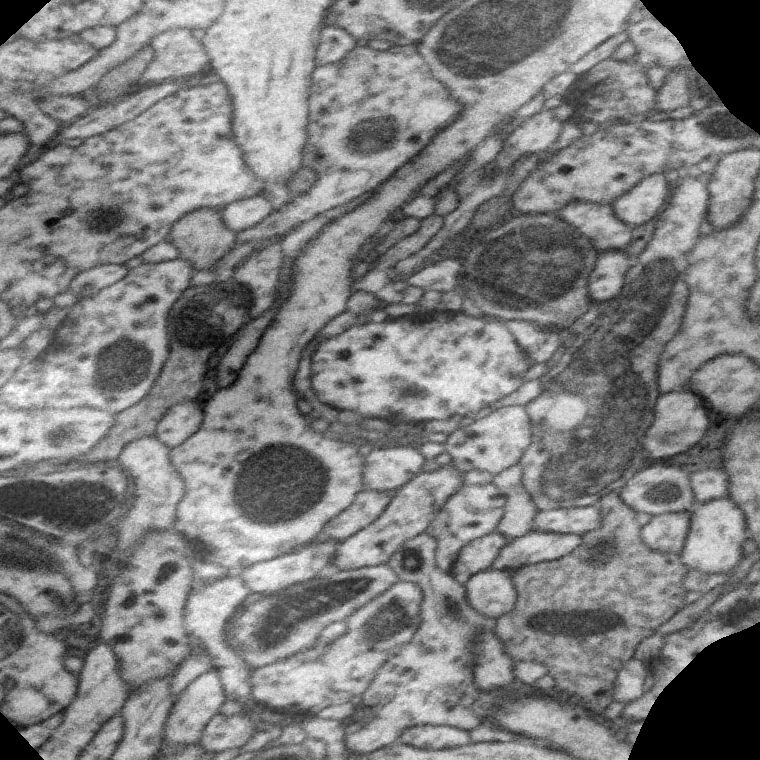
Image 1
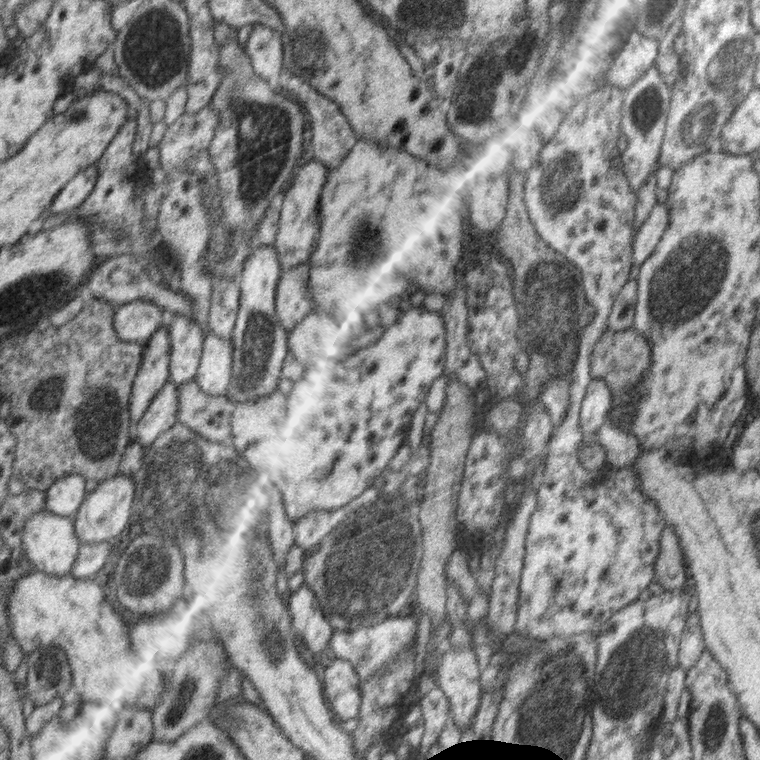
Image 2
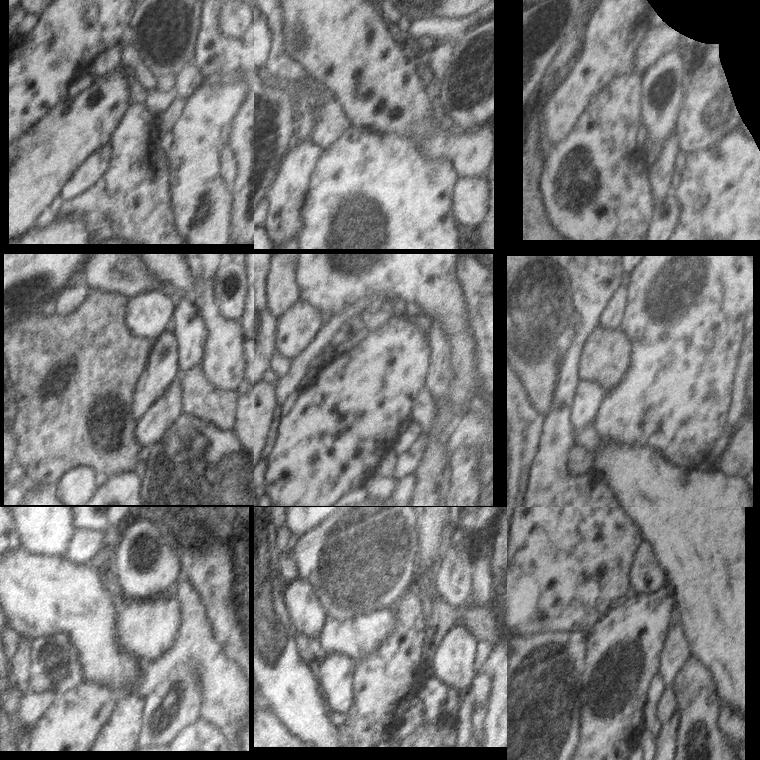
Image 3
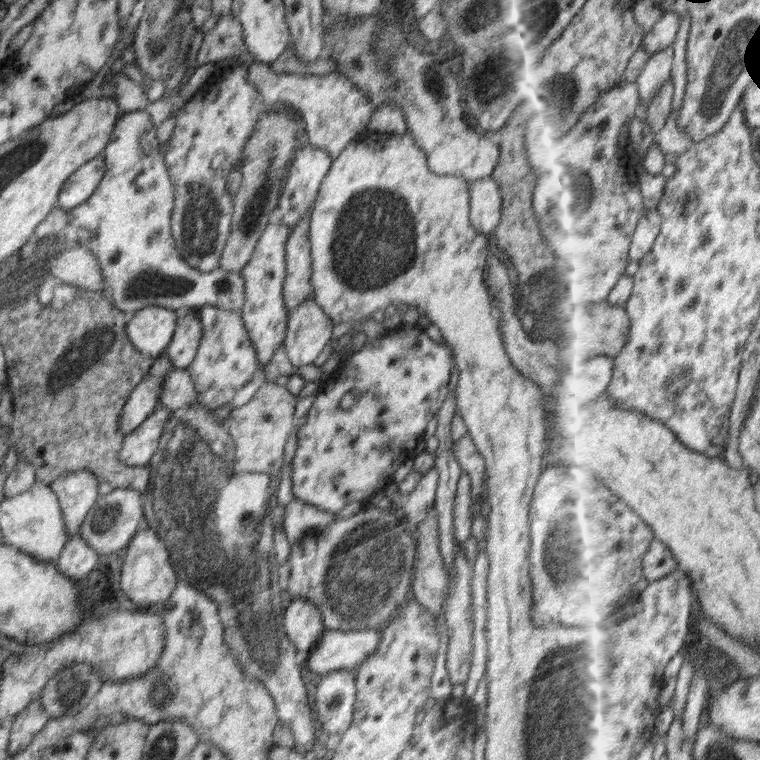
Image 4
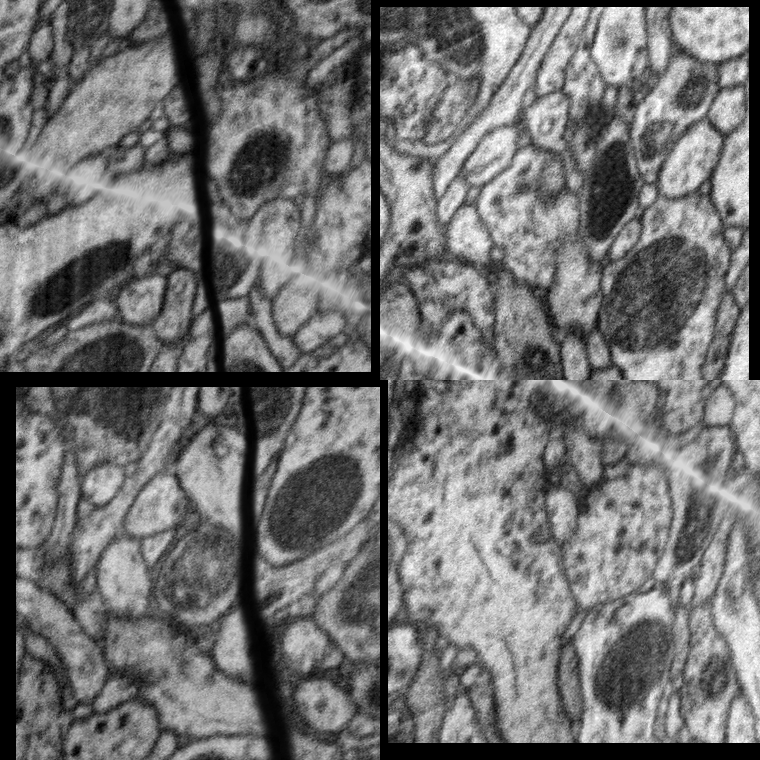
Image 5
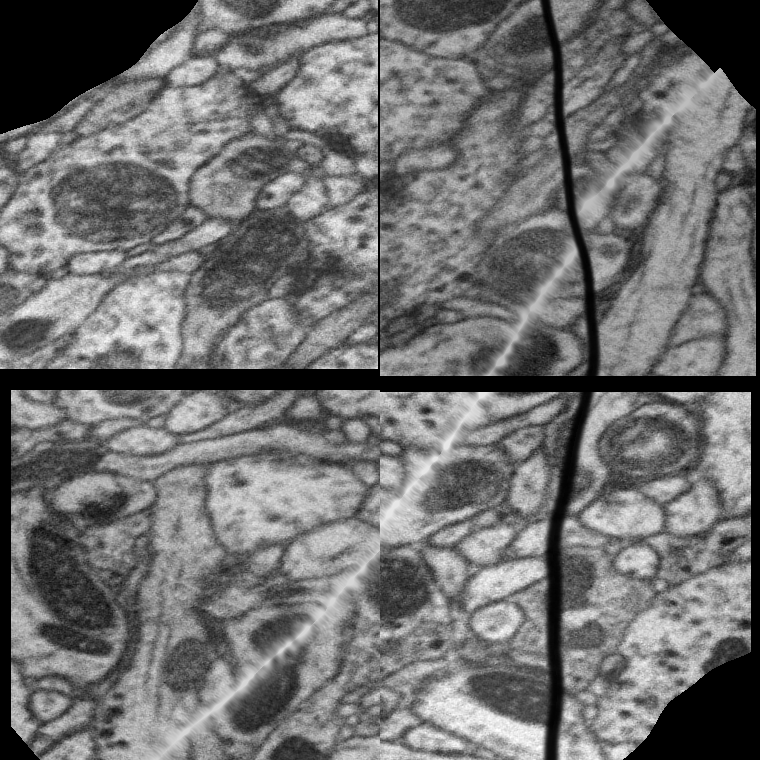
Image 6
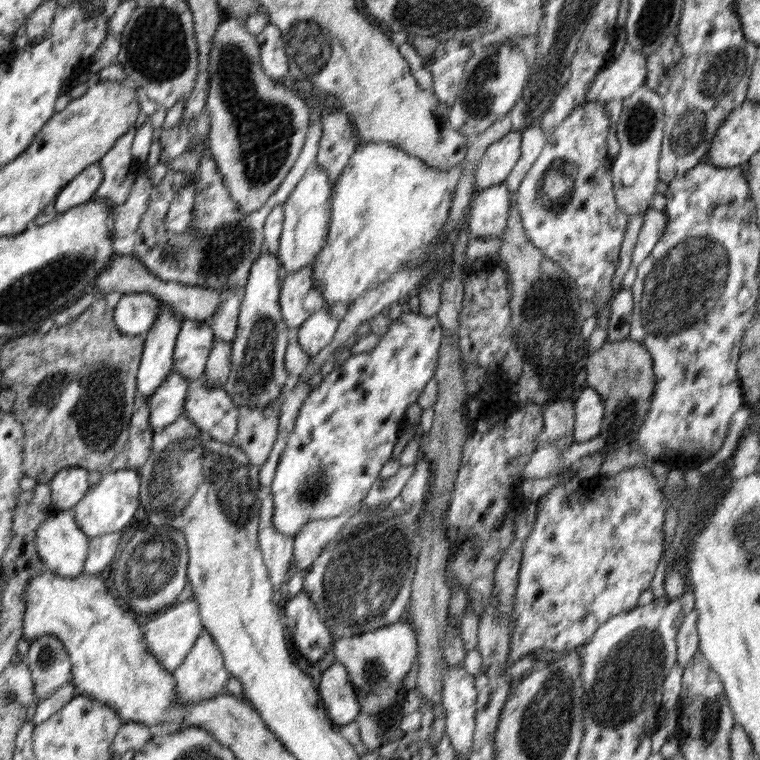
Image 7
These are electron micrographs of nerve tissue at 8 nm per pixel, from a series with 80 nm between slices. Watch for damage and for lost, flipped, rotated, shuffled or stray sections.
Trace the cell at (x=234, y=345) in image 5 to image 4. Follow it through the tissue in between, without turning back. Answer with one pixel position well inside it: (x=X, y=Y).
(x=266, y=316)

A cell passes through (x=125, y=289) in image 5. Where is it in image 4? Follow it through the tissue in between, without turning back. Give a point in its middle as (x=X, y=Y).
(x=152, y=330)

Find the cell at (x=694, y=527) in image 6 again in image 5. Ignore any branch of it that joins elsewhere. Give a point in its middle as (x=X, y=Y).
(x=122, y=577)

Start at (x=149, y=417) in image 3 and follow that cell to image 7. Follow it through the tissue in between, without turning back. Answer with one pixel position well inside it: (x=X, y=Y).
(x=168, y=403)

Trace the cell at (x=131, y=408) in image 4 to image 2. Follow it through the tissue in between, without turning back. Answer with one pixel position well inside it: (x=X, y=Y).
(x=154, y=373)

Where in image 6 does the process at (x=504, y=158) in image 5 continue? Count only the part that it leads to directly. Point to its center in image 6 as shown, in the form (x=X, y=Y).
(x=143, y=439)

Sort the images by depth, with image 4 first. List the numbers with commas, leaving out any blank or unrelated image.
4, 1, 3, 2, 7, 6, 5

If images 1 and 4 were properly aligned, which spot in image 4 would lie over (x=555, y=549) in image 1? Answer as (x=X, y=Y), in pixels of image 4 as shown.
(x=138, y=402)

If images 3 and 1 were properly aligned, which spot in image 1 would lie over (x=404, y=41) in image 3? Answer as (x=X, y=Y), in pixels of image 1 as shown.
(x=108, y=578)

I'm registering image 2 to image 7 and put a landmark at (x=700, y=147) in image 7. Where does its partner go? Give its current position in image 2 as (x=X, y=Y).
(x=704, y=142)

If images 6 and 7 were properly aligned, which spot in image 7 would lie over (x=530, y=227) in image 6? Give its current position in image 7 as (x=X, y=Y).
(x=402, y=591)

